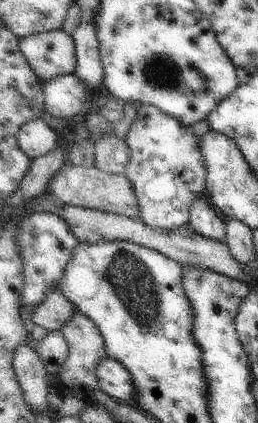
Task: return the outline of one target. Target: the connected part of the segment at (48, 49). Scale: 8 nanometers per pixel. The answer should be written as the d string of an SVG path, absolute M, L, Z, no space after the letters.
M63 29L24 37L21 47L45 82L76 74L80 66L76 39Z

